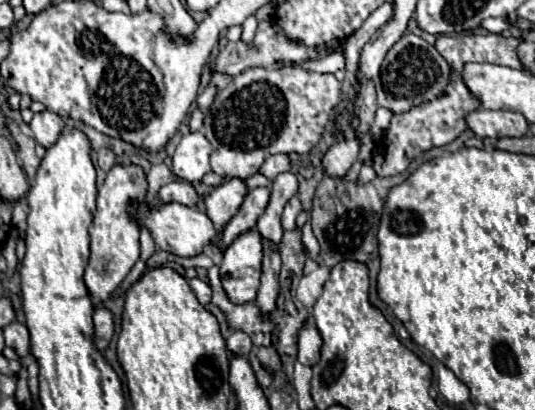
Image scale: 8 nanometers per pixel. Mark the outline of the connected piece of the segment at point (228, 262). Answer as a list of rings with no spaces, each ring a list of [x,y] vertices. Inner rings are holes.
[[[255,230],[241,234],[225,252],[221,270],[221,282],[227,298],[233,304],[253,302],[259,290],[261,278],[261,238]]]

